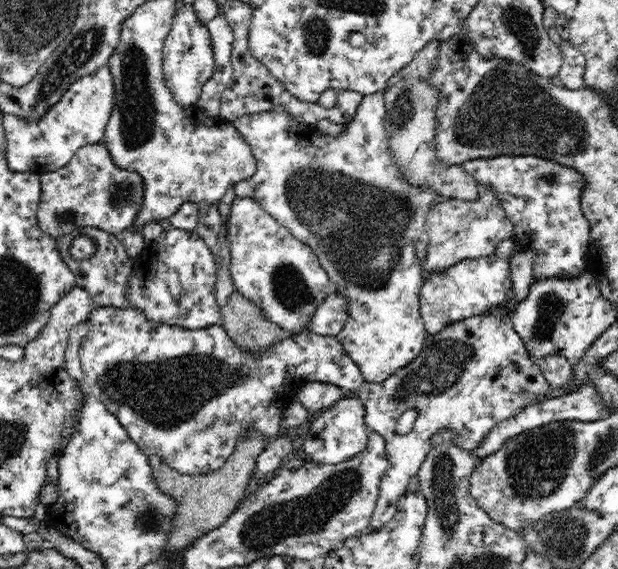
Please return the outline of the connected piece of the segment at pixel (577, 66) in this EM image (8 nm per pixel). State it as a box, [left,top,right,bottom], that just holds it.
[547,27,586,90]

